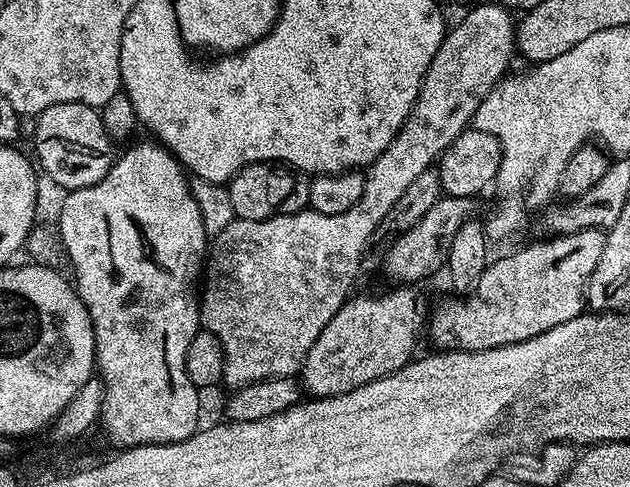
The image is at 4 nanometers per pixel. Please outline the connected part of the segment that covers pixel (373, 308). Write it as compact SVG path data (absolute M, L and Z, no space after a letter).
M392 287L389 293L368 293L365 297L349 296L344 306L322 327L322 335L314 339L314 347L306 355L298 374L303 392L309 398L333 397L346 395L346 391L354 391L358 387L366 387L366 383L374 383L374 379L382 379L394 371L409 365L417 356L416 348L420 345L420 336L426 333L426 309L420 297L412 287Z

